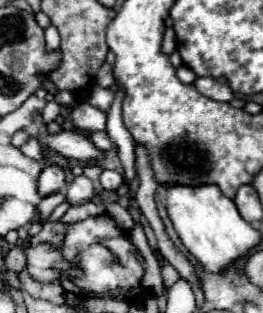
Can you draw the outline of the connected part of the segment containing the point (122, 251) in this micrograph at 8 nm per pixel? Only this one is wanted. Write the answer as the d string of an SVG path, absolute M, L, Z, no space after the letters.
M127 237L107 239L107 241L103 241L103 245L107 245L107 247L113 251L113 255L115 255L121 263L125 263L125 261L127 261L129 251L131 251L131 249L135 249L135 245L131 243L131 239L127 239Z

